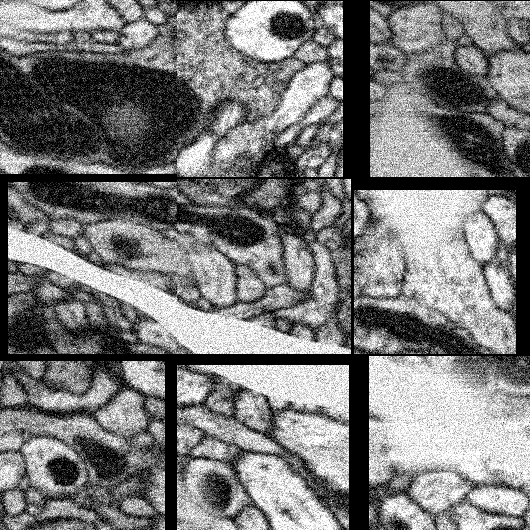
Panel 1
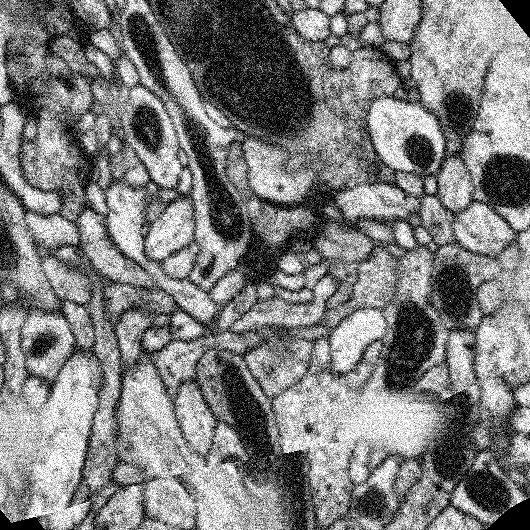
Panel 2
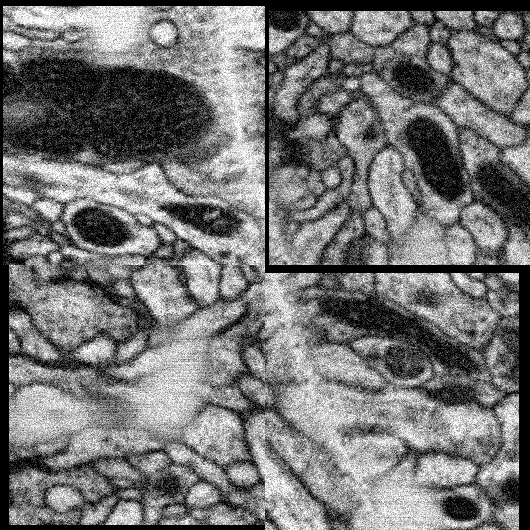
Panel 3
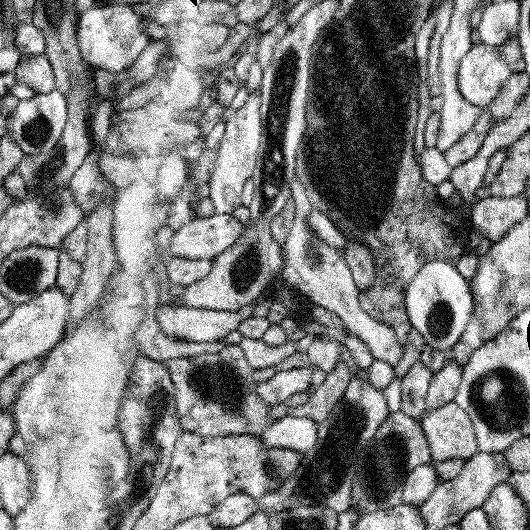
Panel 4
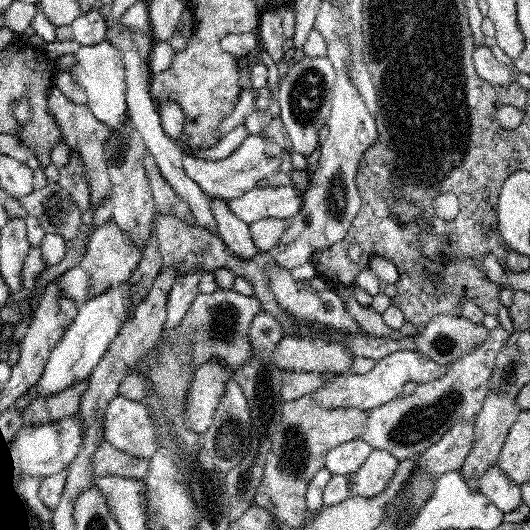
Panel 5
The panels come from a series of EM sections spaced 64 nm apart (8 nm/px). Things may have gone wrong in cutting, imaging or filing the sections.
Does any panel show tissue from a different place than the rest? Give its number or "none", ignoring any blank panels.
none

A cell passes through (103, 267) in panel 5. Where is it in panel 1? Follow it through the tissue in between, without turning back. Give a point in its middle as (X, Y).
(214, 486)

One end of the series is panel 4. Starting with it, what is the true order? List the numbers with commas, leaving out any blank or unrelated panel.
4, 1, 2, 3, 5

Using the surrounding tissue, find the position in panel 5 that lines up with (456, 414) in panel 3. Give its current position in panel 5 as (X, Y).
(186, 502)

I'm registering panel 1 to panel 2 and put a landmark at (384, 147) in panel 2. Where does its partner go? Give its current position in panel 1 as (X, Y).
(267, 51)

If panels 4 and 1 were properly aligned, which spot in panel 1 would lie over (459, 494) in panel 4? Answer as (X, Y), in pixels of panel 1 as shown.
(478, 21)

